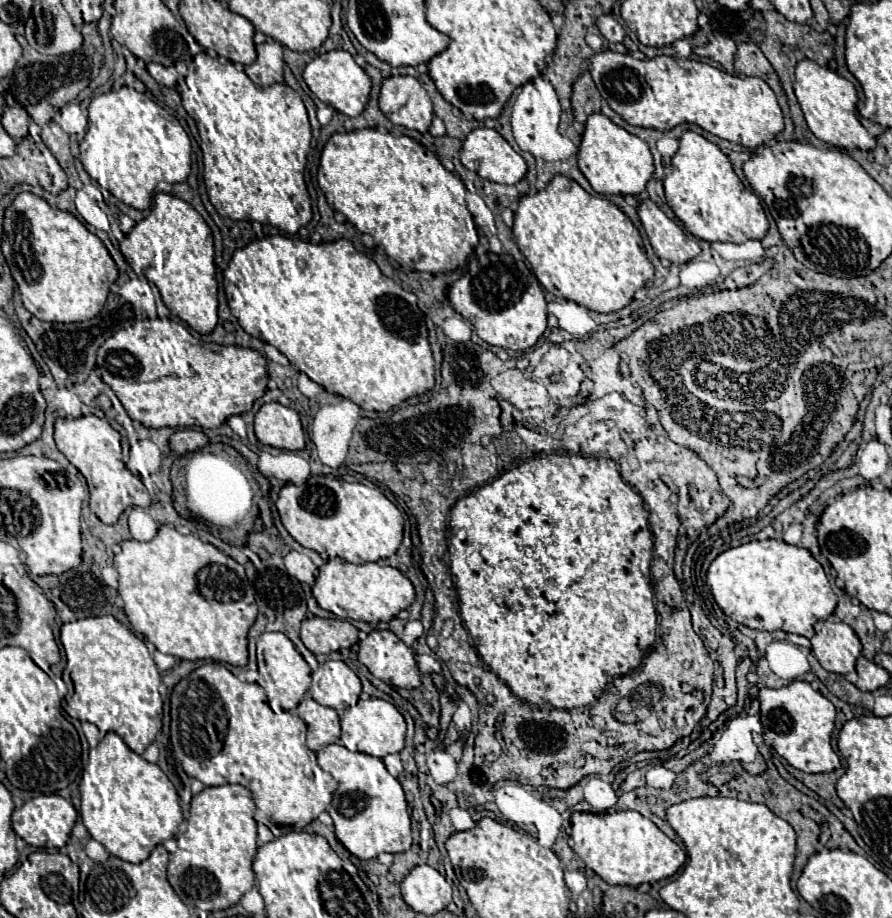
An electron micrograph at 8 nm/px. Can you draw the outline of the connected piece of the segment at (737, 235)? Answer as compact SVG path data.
M684 132L680 148L672 158L670 174L664 176L666 202L684 228L706 242L746 242L762 240L768 232L768 218L760 198L746 190L736 176L728 156L710 140L696 132Z

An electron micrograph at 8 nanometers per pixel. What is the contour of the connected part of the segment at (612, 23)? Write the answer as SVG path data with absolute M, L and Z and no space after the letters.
M604 14L604 16L600 16L600 20L598 20L598 28L600 28L602 36L604 36L608 42L614 42L614 44L622 42L624 36L626 36L624 28L612 18L612 14Z

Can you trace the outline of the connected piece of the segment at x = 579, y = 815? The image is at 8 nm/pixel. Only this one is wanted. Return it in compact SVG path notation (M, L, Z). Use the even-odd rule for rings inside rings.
M618 810L618 812L602 812L602 814L588 814L588 812L574 812L572 814L572 840L574 852L584 860L588 868L592 868L604 882L608 884L626 884L626 886L640 886L642 882L658 882L670 878L678 872L678 868L686 862L686 852L672 842L658 826L644 818L634 810Z

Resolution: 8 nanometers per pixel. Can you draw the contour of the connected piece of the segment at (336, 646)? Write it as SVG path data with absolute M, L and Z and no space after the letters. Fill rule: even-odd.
M308 618L302 624L300 638L312 654L330 654L350 648L358 642L358 628L338 618Z

